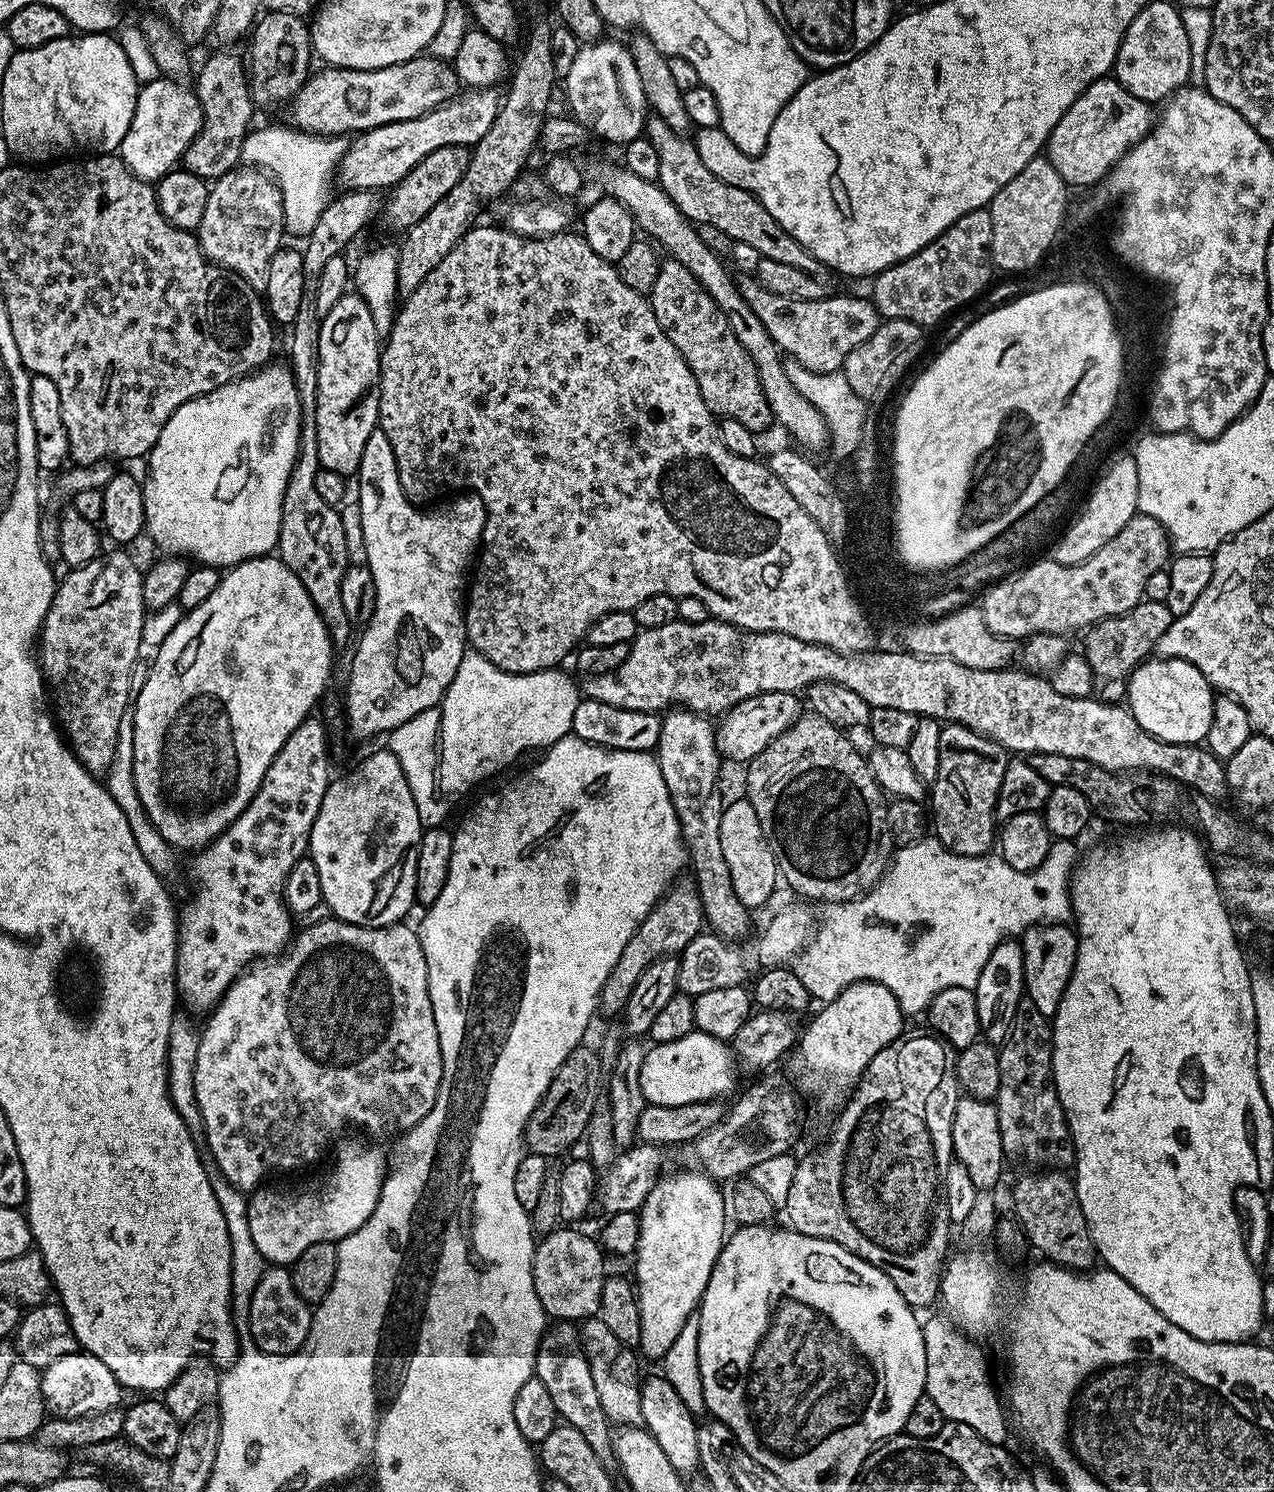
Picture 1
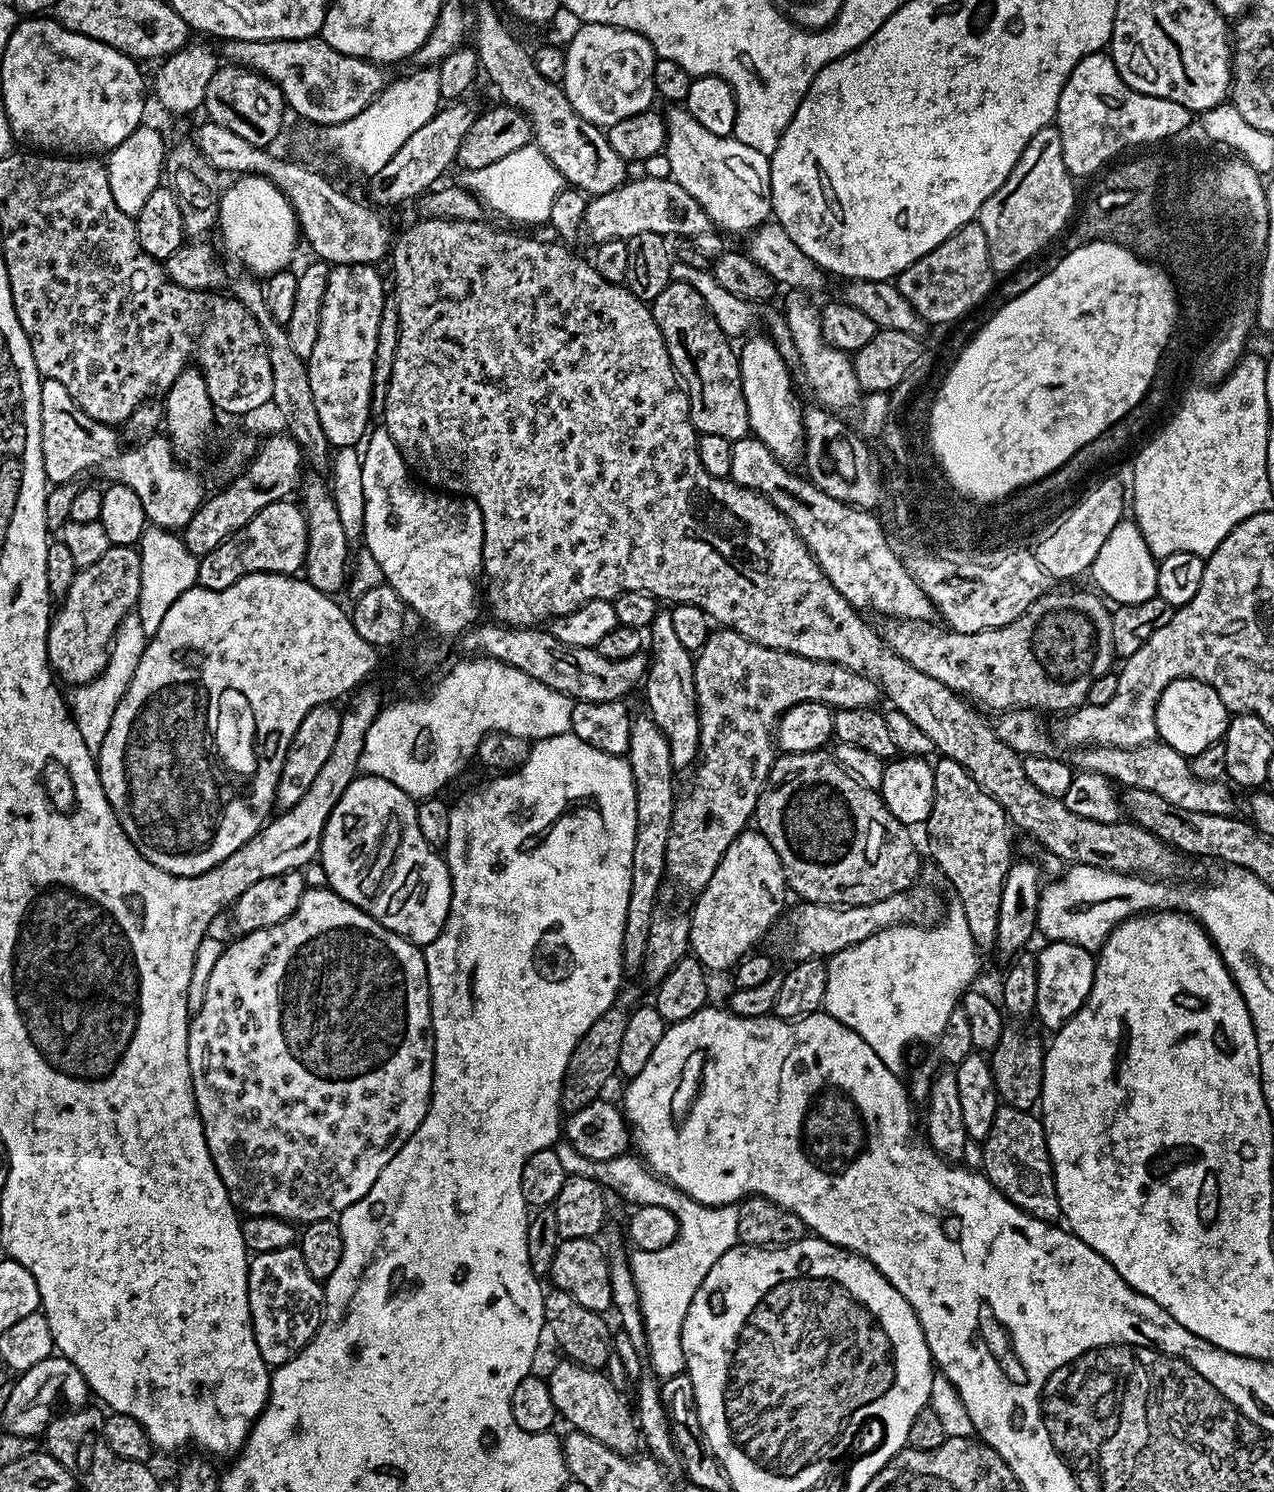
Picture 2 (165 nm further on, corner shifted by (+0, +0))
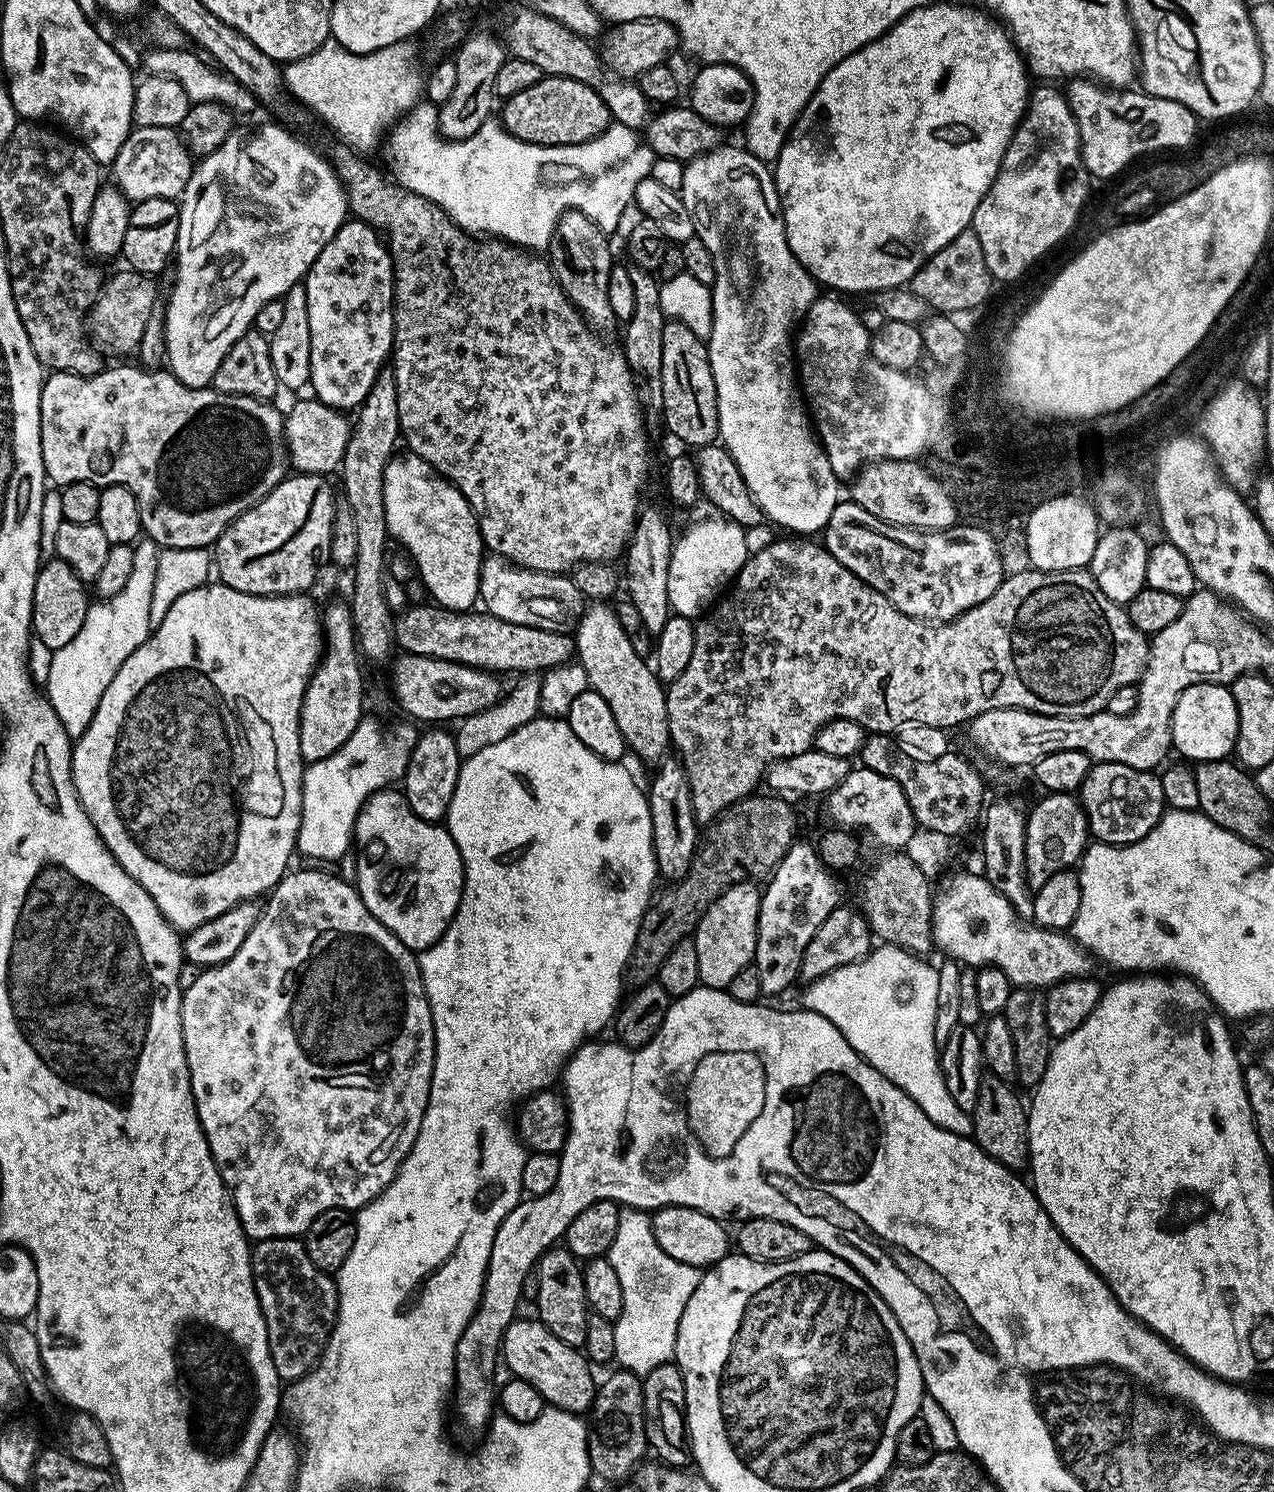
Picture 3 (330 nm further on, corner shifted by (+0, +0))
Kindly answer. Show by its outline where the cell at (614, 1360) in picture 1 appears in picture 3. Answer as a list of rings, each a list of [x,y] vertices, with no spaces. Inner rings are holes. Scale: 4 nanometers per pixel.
[[[553,1246],[540,1257],[540,1263],[536,1265],[534,1271],[538,1278],[538,1296],[534,1301],[534,1307],[540,1311],[537,1312],[538,1318],[548,1327],[550,1334],[562,1338],[562,1342],[566,1342],[571,1348],[580,1348],[586,1338],[586,1322],[590,1315],[581,1261],[577,1260],[576,1255],[569,1252],[567,1247]]]

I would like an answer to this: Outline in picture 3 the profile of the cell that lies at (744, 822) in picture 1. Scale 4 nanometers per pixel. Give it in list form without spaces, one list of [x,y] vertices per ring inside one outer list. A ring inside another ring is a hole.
[[[753,881],[732,884],[699,920],[692,939],[698,955],[698,974],[703,987],[727,989],[736,974],[753,963],[761,895],[761,889]]]

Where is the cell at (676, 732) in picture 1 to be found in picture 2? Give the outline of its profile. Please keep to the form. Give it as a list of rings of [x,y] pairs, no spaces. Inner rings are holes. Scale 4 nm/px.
[[[657,611],[650,629],[650,648],[651,644],[648,671],[642,681],[642,693],[644,692],[644,700],[648,703],[647,715],[652,717],[658,730],[664,732],[673,765],[695,765],[700,754],[700,723],[694,690],[696,666],[693,653],[688,652],[682,642],[678,642],[671,611]]]

